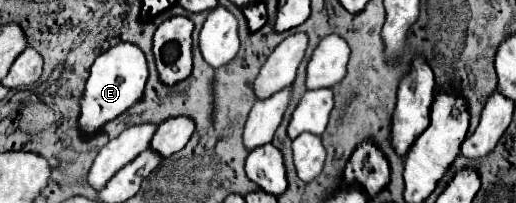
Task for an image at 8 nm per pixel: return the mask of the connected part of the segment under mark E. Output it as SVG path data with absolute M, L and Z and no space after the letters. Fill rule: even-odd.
M119 43L109 51L101 53L87 79L85 91L81 95L81 111L77 117L77 129L81 135L95 135L105 123L113 121L117 115L125 113L143 97L143 87L147 83L147 61L143 51L133 43Z

